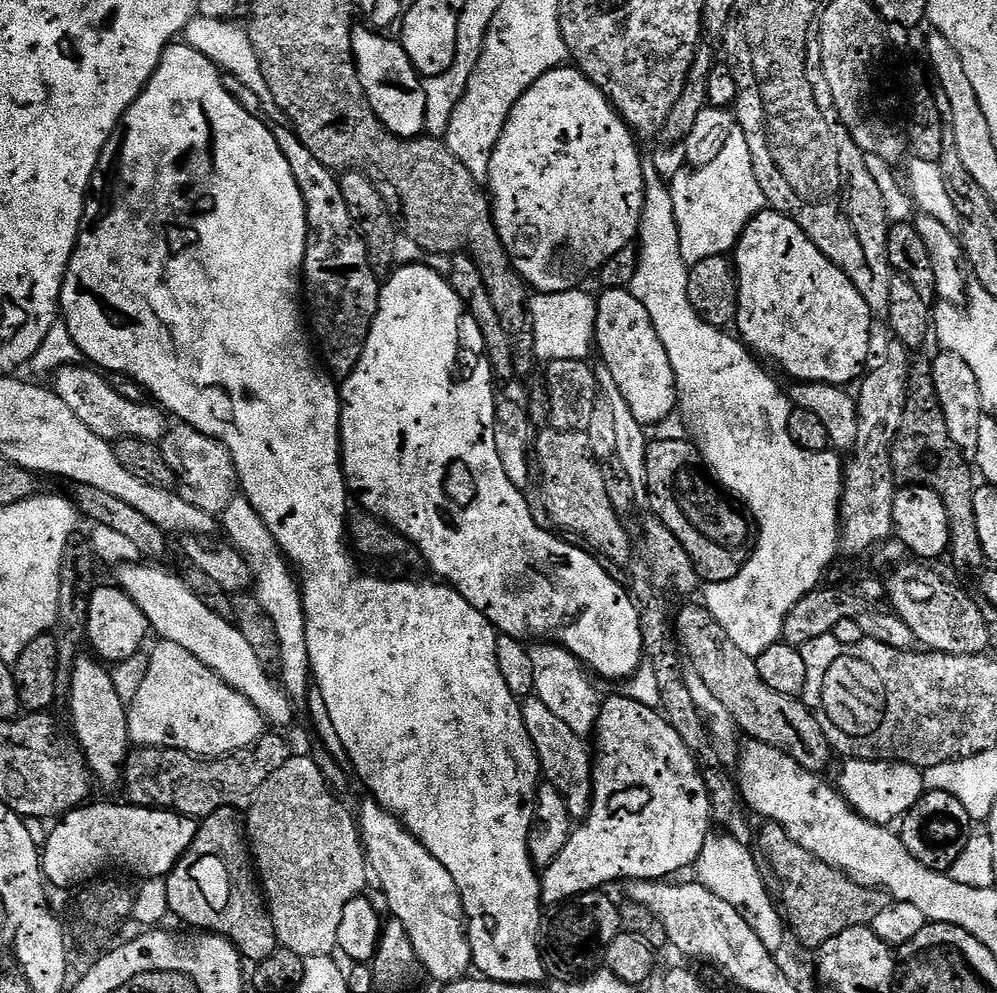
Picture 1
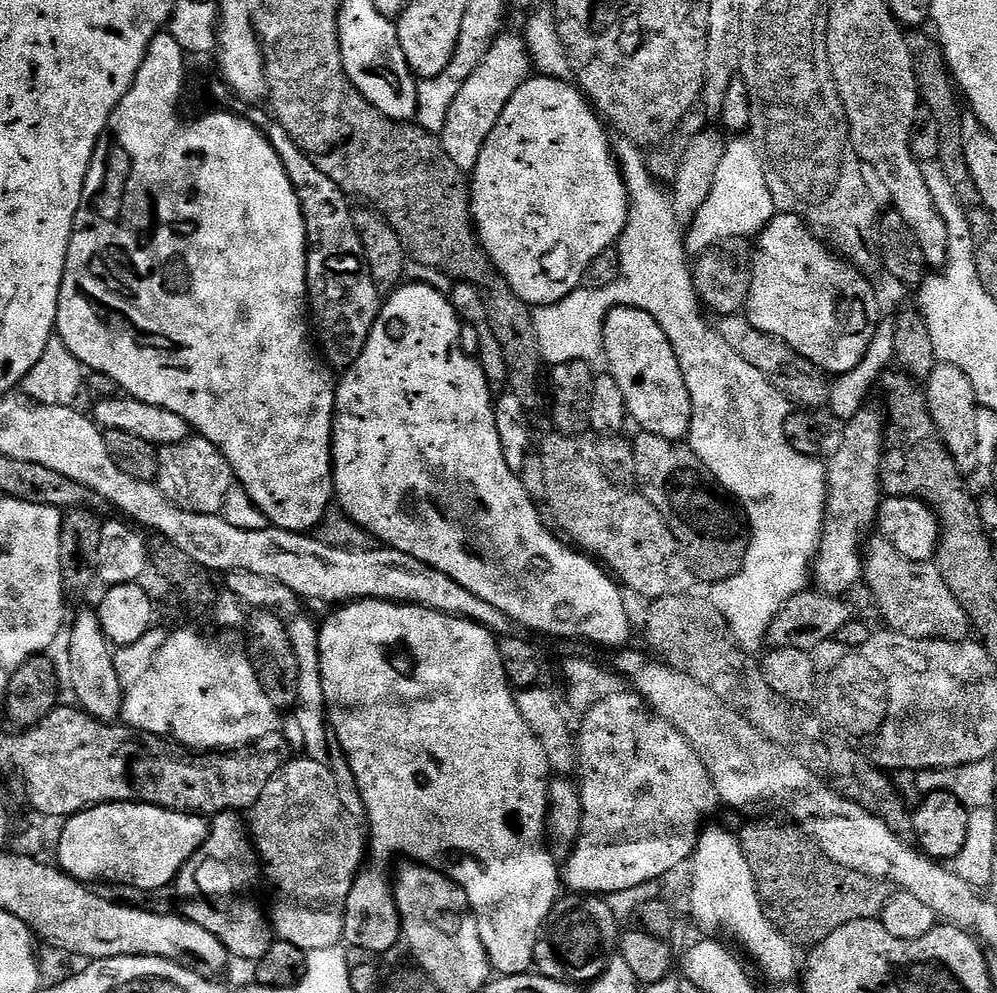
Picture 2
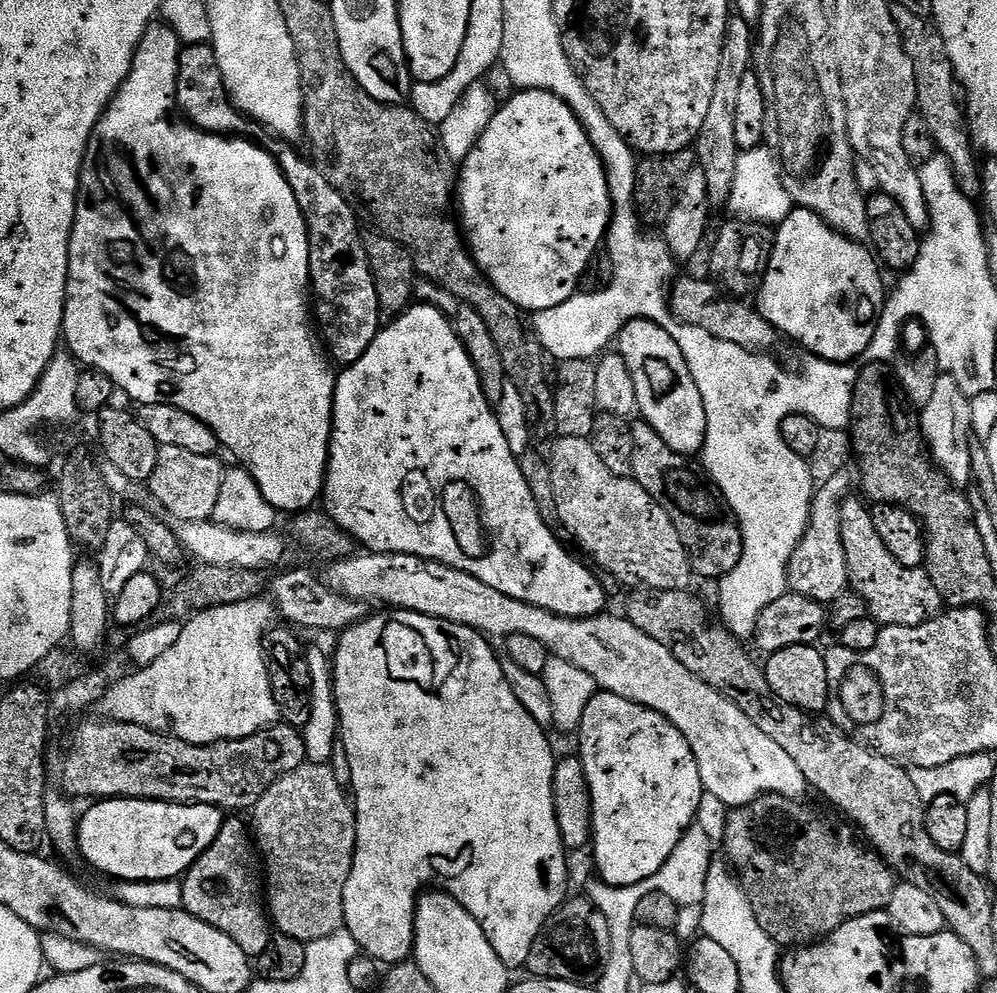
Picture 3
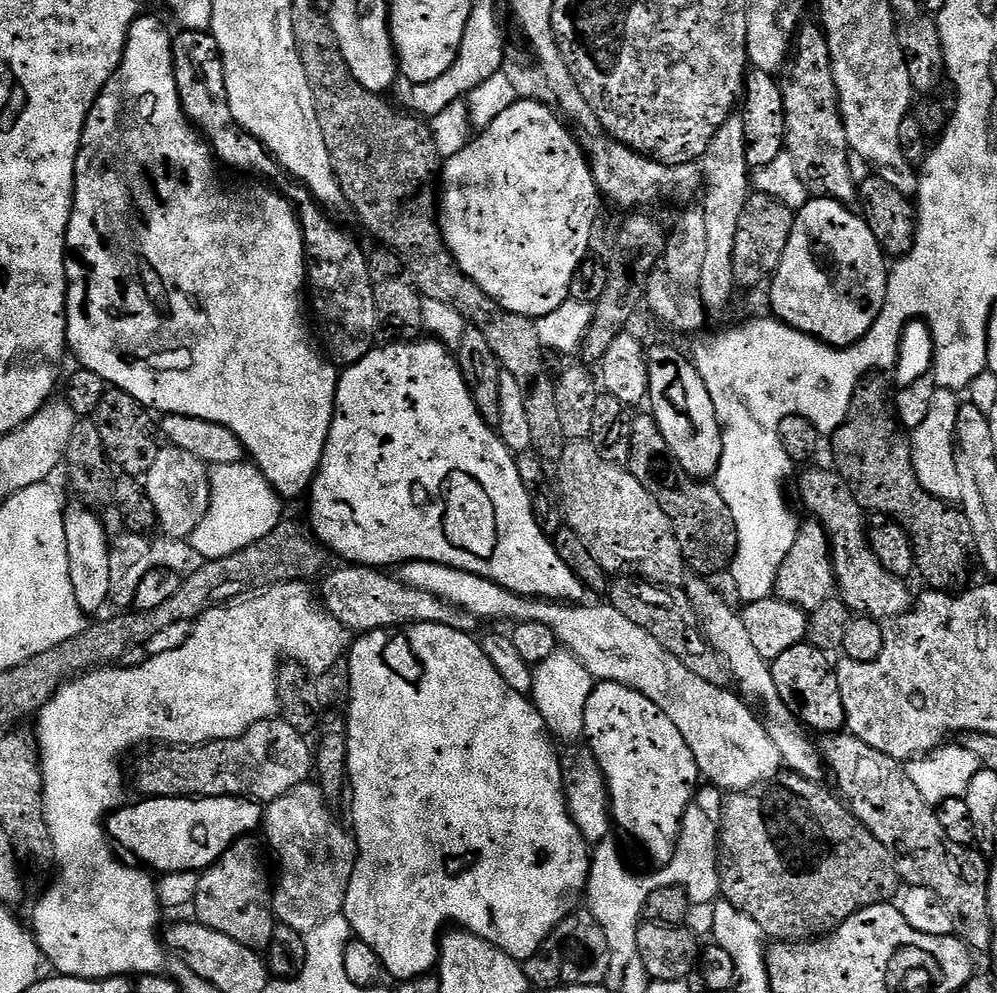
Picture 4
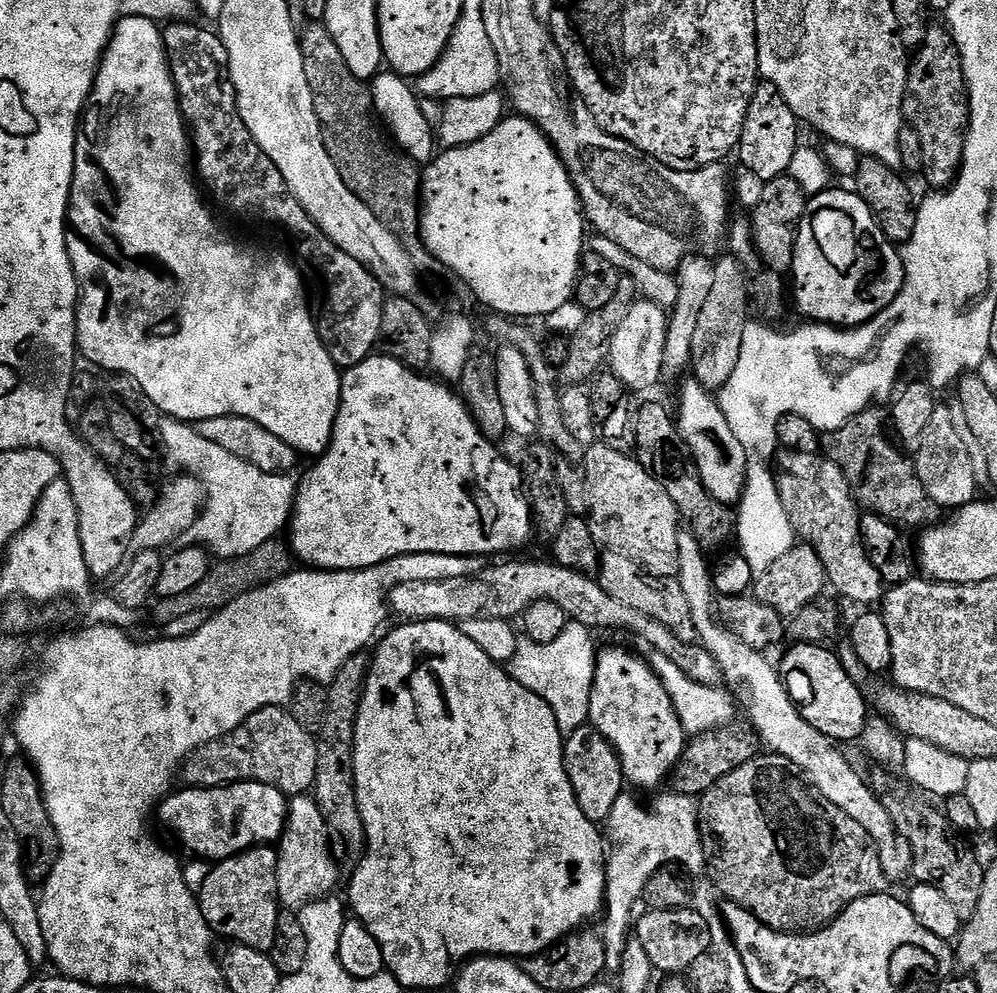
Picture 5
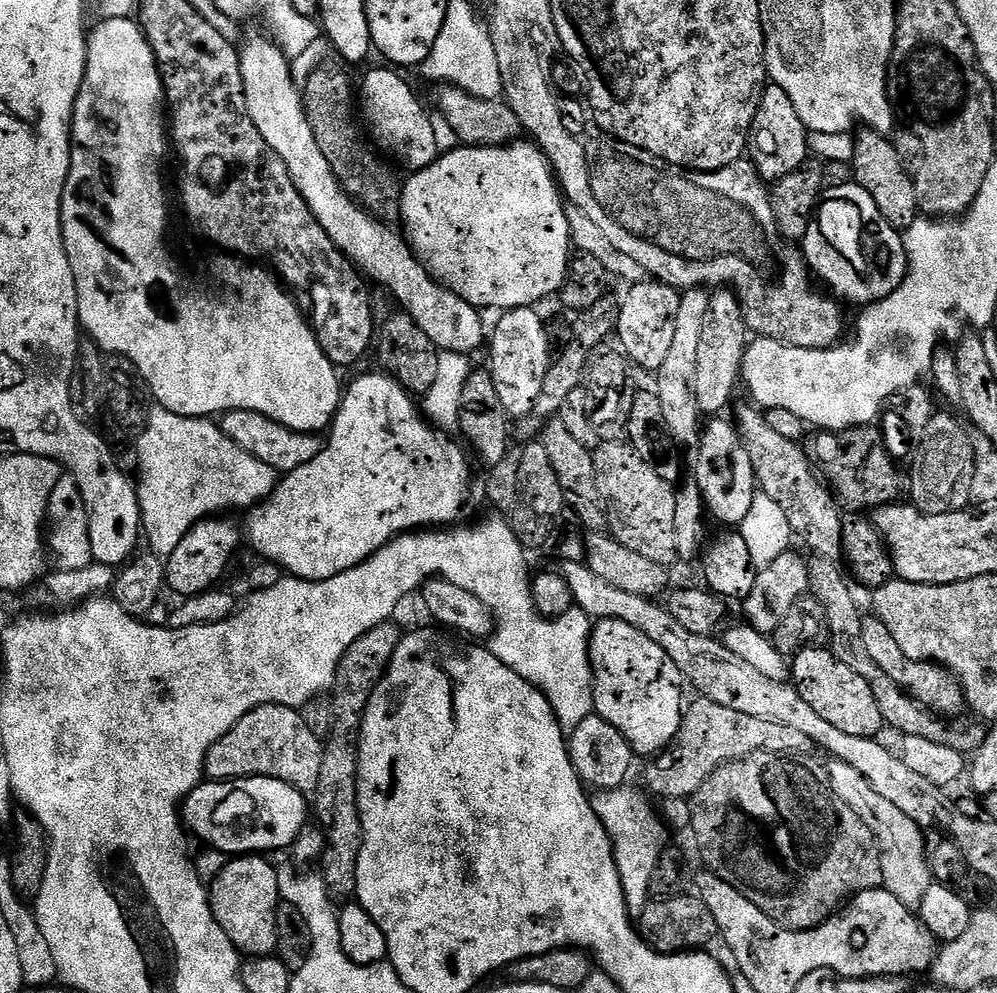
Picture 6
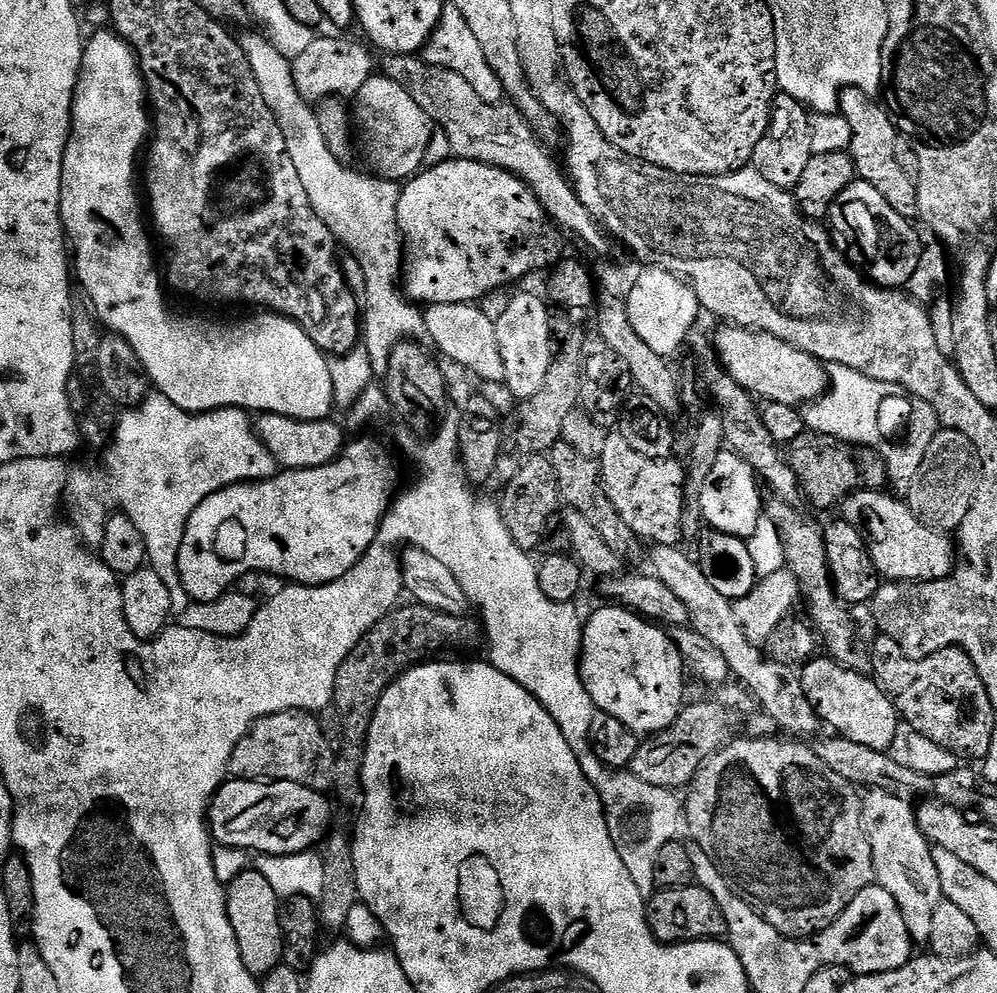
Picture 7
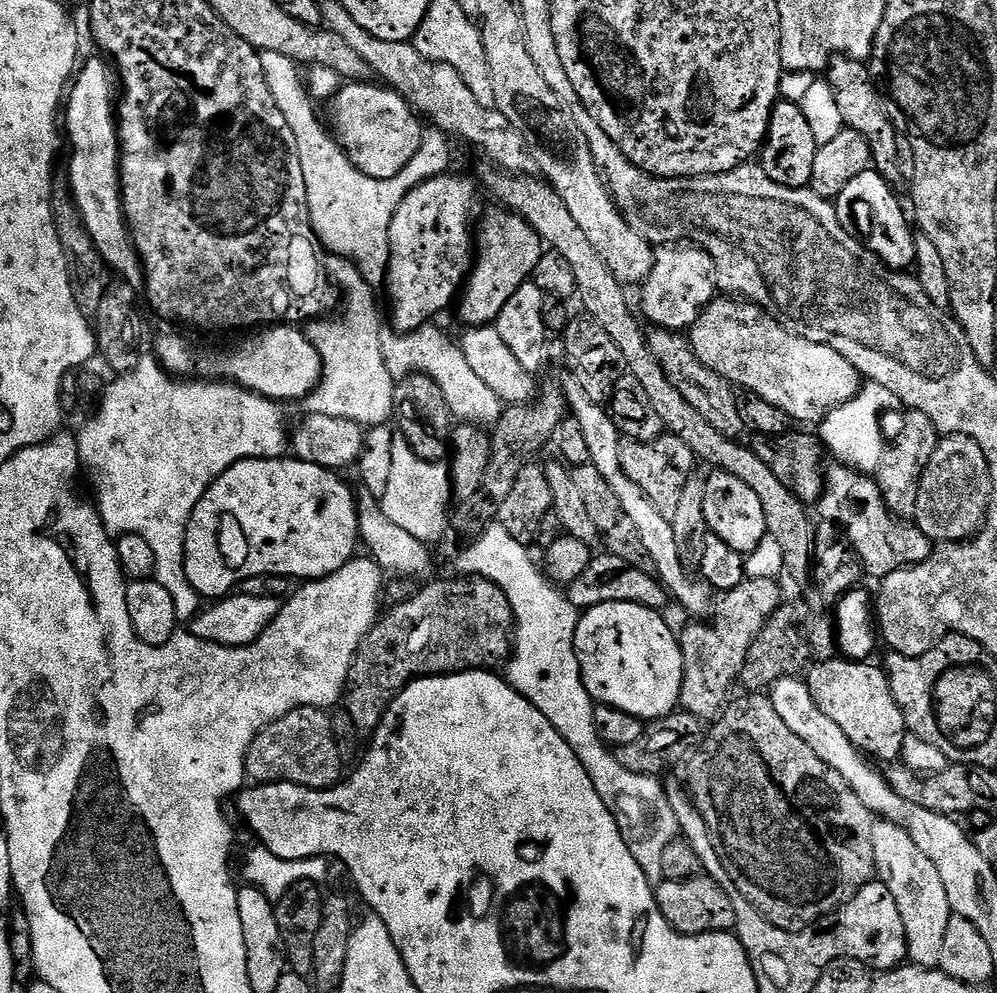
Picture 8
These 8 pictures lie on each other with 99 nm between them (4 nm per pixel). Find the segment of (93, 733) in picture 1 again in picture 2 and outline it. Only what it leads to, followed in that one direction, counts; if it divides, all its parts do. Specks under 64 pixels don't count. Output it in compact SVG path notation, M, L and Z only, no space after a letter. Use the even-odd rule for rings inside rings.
M95 611L78 613L68 636L68 676L72 679L75 703L95 720L105 722L119 721L124 711L126 688L120 684L114 670L113 651L113 645L109 644L102 630L99 615Z

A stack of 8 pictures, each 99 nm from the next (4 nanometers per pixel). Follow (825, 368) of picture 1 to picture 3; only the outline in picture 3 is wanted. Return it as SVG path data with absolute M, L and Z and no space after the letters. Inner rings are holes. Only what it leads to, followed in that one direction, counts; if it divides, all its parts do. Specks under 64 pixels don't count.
M793 207L792 212L774 232L768 268L760 281L758 311L774 325L781 337L797 340L813 357L835 364L856 362L863 357L874 338L876 323L884 309L886 288L880 277L881 265L871 247L835 232L817 212Z

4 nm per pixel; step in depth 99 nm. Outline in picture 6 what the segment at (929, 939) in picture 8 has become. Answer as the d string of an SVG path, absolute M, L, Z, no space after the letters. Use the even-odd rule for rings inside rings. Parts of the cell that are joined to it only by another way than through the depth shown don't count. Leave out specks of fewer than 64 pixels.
M829 759L827 787L840 801L846 802L854 814L866 822L867 828L874 834L876 849L879 850L879 862L882 867L882 886L893 894L898 902L907 908L919 909L922 898L926 896L934 877L929 870L927 858L927 841L923 829L920 829L912 818L899 810L878 794L854 766L846 766L846 762Z

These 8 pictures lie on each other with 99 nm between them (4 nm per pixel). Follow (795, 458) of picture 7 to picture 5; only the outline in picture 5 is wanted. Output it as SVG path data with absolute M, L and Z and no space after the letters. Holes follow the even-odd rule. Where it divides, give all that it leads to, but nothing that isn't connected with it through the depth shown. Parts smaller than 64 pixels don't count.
M876 406L866 408L838 430L827 433L822 440L823 455L835 462L842 474L846 474L857 505L865 513L881 516L891 524L905 529L923 529L937 519L938 506L926 494L924 484L916 473L915 463L909 457L907 460L888 441L888 436L884 433L886 416L878 409Z

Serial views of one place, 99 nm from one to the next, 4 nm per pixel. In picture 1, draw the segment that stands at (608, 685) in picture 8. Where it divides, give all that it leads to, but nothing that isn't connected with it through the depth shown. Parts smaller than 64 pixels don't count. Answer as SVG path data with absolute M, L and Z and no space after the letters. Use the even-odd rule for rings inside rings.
M623 694L612 696L609 700L607 697L600 706L600 718L596 723L594 733L595 740L597 746L600 747L600 761L598 758L592 766L592 809L583 822L577 823L573 827L572 837L566 842L562 854L558 854L558 858L554 858L554 862L550 867L543 869L540 876L540 898L548 906L555 906L564 900L581 896L583 892L594 892L603 889L608 886L604 884L612 884L615 880L624 880L623 882L664 880L665 878L675 877L672 875L675 872L682 871L683 868L686 868L686 870L691 869L702 851L703 843L706 842L706 838L710 833L710 825L713 823L712 803L708 797L706 786L700 777L700 769L696 767L690 750L686 750L686 742L682 742L678 730L674 730L674 726L670 726L670 722L665 720L657 709L642 706L642 702L634 702L629 696Z

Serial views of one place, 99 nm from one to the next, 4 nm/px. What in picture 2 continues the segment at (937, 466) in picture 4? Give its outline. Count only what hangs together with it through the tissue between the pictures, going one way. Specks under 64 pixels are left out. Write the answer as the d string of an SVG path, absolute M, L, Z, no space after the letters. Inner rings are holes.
M937 363L936 369L928 375L926 395L934 426L960 471L971 474L975 468L979 469L981 463L978 454L978 405L970 378L962 370L958 370L958 366Z

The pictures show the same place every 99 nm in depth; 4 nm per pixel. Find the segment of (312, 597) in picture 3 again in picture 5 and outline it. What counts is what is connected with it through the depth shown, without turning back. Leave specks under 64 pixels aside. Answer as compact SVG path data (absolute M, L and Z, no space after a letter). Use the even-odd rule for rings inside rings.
M508 560L505 564L496 564L493 568L481 567L480 571L462 578L446 578L430 582L402 582L395 584L388 593L387 603L391 611L396 612L404 622L418 620L446 620L459 622L473 620L479 616L498 618L509 622L523 617L524 611L534 602L549 600L558 602L566 610L569 621L584 624L587 628L625 628L634 632L650 644L655 653L670 658L686 675L699 684L715 685L721 679L716 659L699 643L684 644L662 622L646 614L638 614L631 606L610 598L606 590L593 577L584 576L574 570L566 570L560 564L544 560Z

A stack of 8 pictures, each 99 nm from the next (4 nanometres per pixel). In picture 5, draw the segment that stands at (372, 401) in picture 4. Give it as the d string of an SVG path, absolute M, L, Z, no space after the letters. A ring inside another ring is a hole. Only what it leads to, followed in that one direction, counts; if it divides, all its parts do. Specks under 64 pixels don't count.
M373 354L358 366L347 369L340 377L340 409L334 422L332 441L323 456L299 481L296 490L296 503L292 506L290 521L290 547L292 555L301 565L312 570L325 572L360 572L363 568L373 568L390 558L406 554L450 554L451 556L496 556L511 548L520 548L528 539L533 539L532 505L526 491L524 474L499 452L497 445L488 440L478 430L474 418L468 413L463 399L447 383L431 375L406 367L402 362L387 354Z

